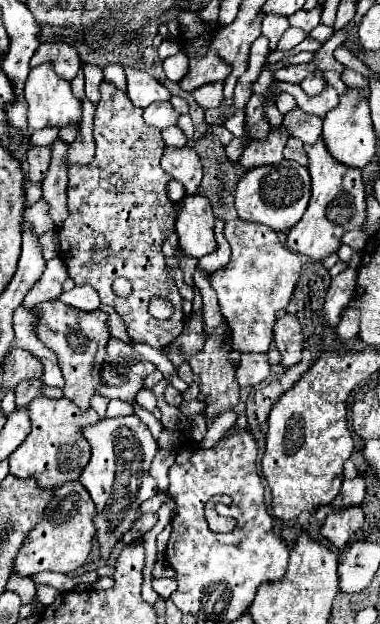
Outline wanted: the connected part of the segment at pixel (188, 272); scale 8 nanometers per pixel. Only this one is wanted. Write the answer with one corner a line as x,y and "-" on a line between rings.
181,257
181,259
177,259
177,261
179,261
179,265
181,265
183,273
185,273
185,281
187,281
187,285
191,285
191,287
193,287
191,277
193,277
193,273
195,273
197,261
195,261
195,259
191,259
191,257

